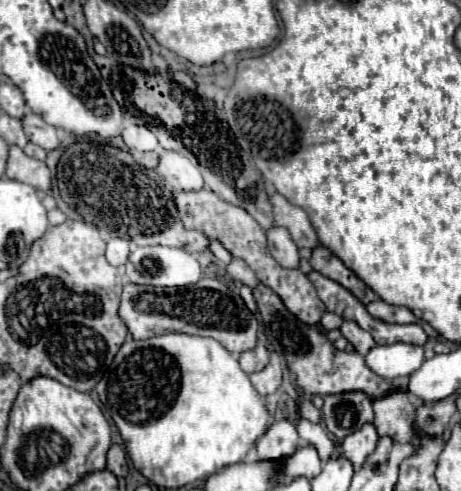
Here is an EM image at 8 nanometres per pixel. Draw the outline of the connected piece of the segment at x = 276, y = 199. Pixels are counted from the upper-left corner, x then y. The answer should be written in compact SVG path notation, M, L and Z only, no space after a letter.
M273 194L271 196L271 204L273 204L273 212L275 212L275 224L281 228L287 228L293 242L299 248L317 248L319 238L317 232L313 228L313 224L309 222L309 216L303 208L289 204L281 194Z

